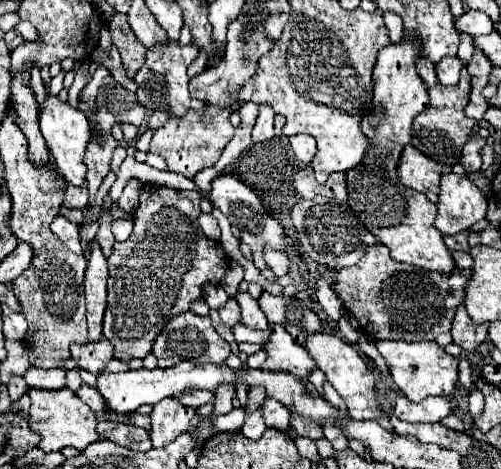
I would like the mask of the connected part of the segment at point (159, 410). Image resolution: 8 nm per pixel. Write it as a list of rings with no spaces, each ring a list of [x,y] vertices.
[[[177,399],[159,401],[151,413],[151,441],[153,447],[165,447],[173,437],[189,427],[187,409]]]

